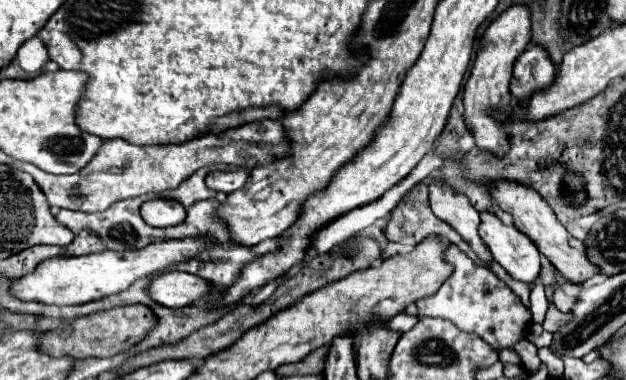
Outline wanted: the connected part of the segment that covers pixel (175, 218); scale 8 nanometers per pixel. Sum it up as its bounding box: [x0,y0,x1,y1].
[141,198,185,228]

